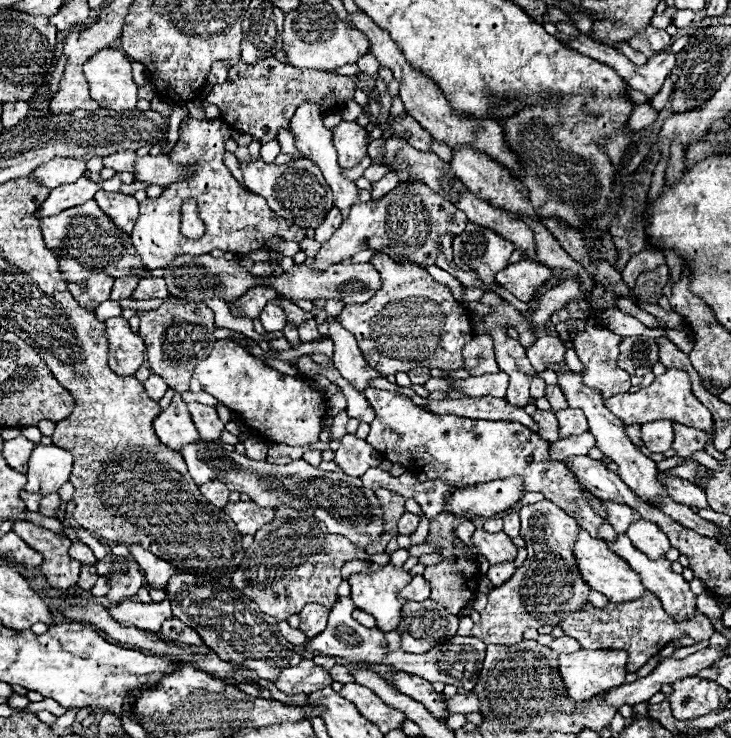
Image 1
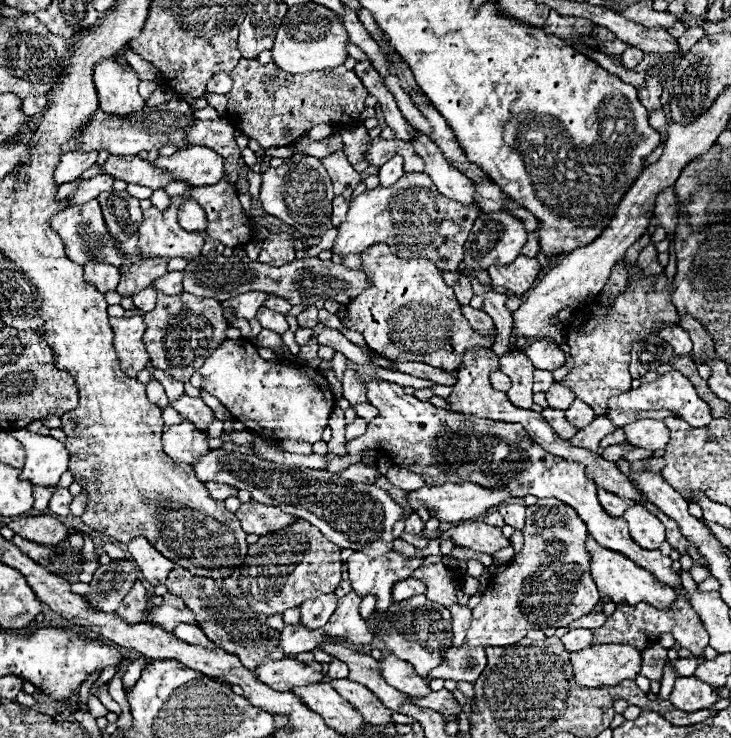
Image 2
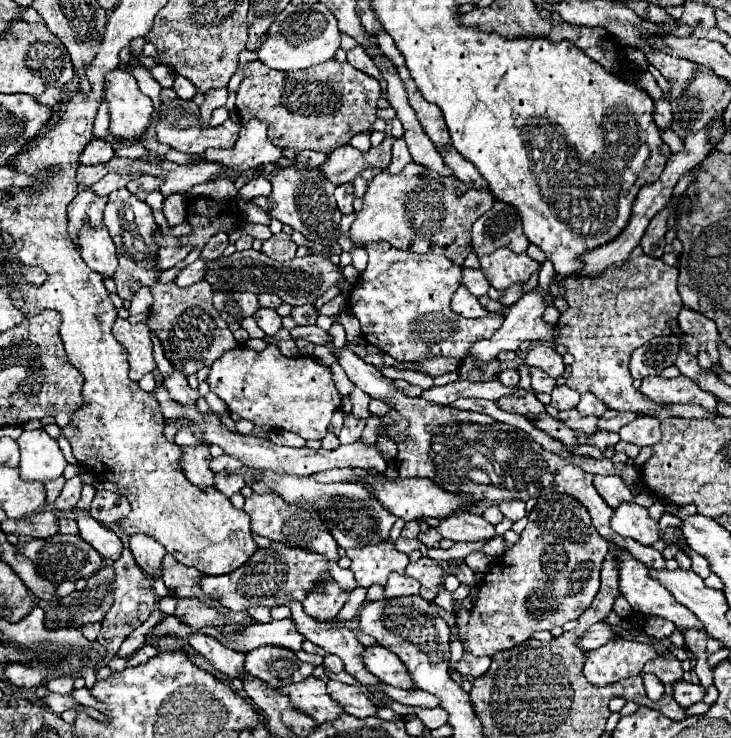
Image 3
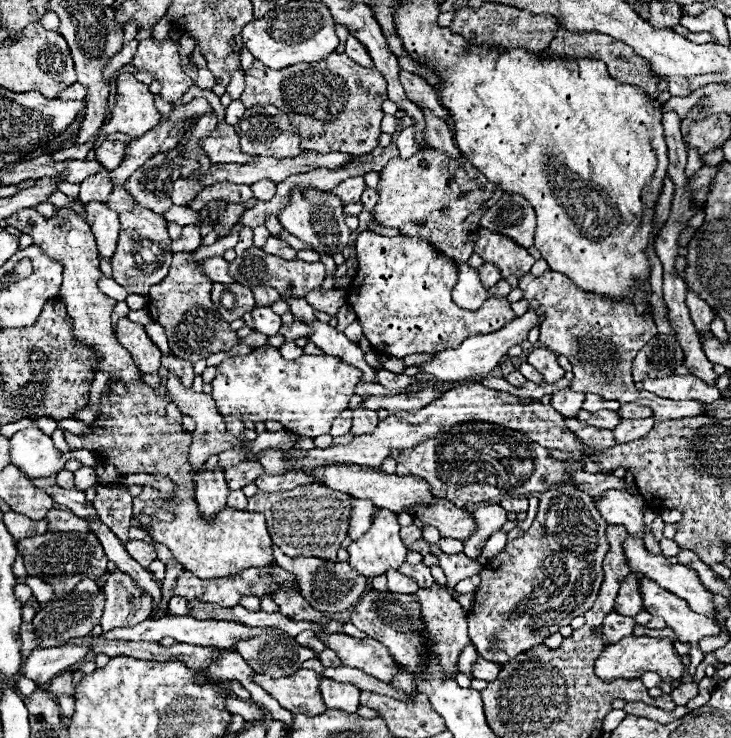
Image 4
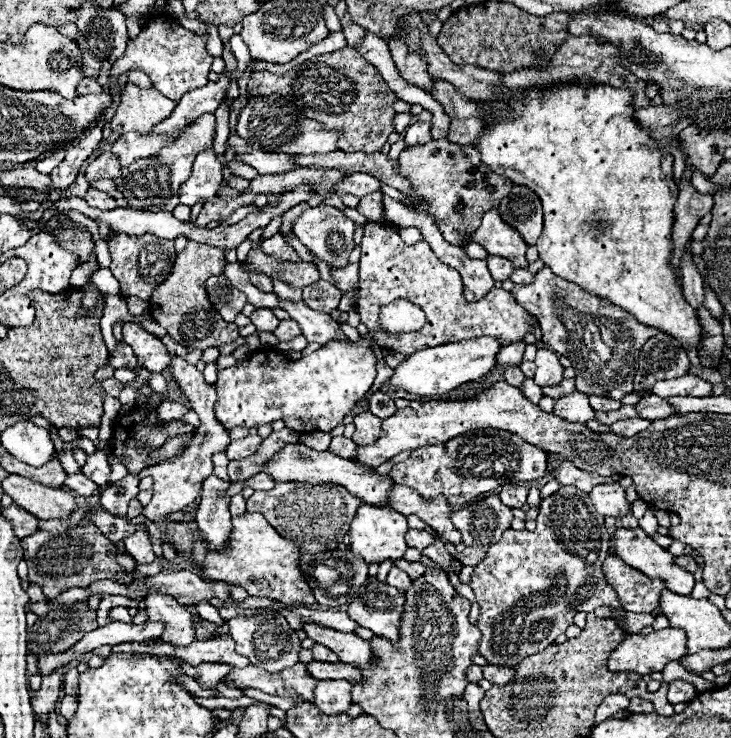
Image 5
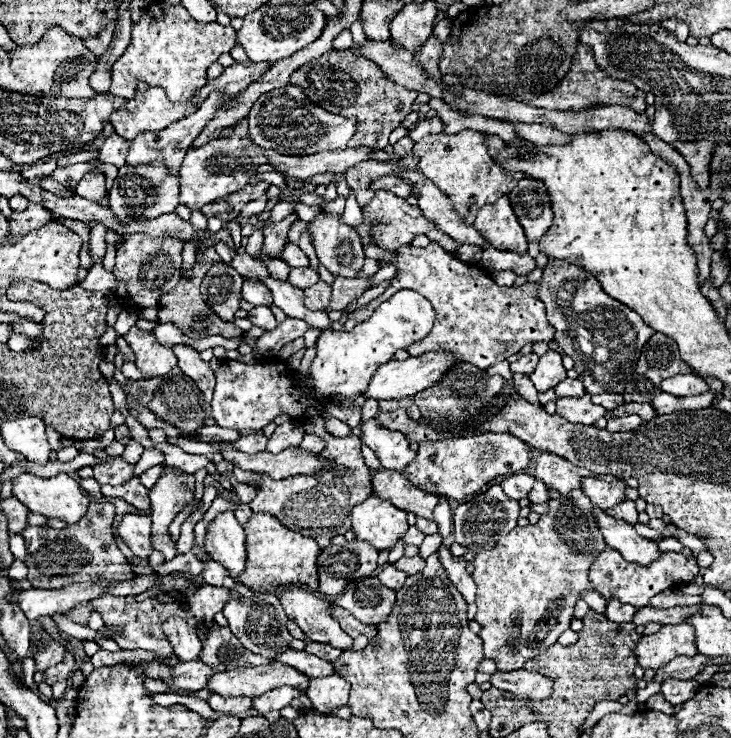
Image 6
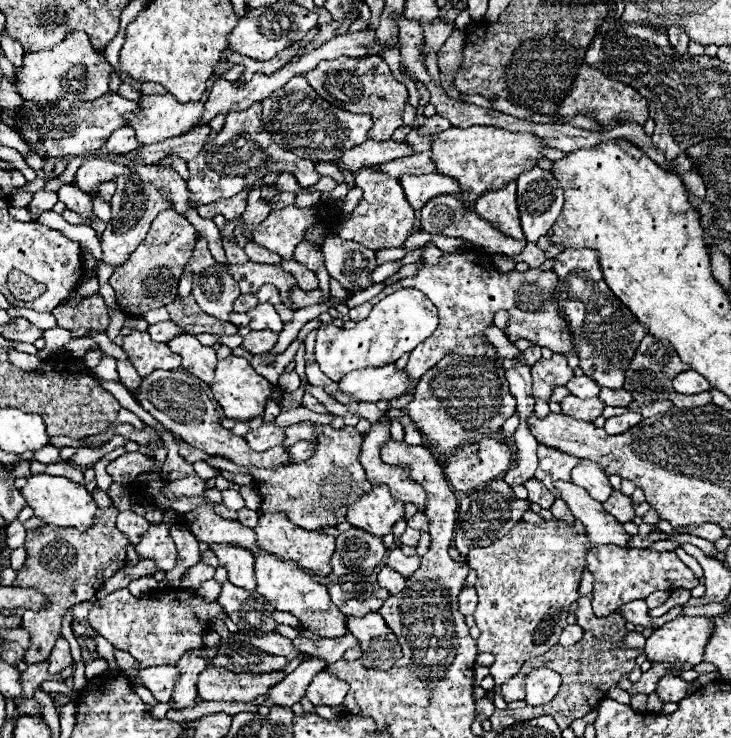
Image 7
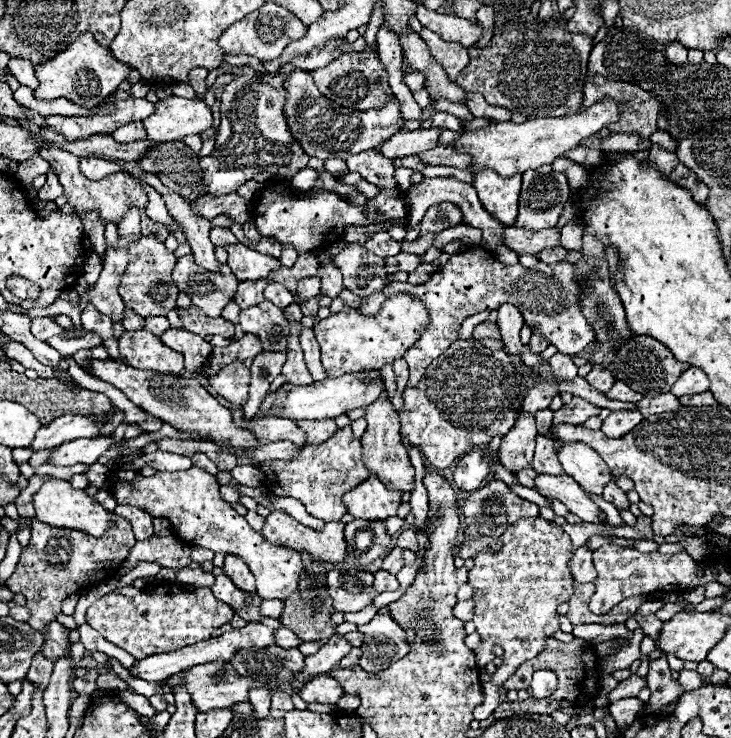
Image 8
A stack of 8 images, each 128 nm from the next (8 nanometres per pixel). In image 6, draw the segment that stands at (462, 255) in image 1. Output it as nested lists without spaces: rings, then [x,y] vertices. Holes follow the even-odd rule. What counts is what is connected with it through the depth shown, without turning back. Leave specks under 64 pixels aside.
[[[522,178],[510,192],[510,202],[528,242],[540,240],[554,222],[554,210],[546,184],[542,180]]]

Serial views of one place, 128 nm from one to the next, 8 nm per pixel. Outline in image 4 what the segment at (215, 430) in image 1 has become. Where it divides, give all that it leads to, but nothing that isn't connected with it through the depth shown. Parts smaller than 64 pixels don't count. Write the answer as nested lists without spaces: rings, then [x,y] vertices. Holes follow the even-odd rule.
[[[166,354],[166,356],[162,356],[162,366],[168,368],[170,372],[174,372],[184,386],[192,384],[192,378],[194,378],[192,368],[194,368],[194,364],[190,360],[182,360],[182,358],[174,356],[174,354]]]

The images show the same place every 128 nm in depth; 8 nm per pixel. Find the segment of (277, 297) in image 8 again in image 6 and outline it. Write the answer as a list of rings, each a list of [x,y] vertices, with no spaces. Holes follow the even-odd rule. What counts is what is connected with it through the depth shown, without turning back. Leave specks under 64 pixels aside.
[[[244,280],[242,296],[254,306],[272,306],[272,292],[258,280]]]

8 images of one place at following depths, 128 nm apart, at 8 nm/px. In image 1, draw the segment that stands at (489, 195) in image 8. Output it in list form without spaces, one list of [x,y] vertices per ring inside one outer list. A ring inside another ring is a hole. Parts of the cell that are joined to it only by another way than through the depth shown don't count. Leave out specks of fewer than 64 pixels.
[[[520,260],[496,274],[496,282],[512,292],[518,300],[530,302],[538,288],[552,276],[550,268],[536,260]]]

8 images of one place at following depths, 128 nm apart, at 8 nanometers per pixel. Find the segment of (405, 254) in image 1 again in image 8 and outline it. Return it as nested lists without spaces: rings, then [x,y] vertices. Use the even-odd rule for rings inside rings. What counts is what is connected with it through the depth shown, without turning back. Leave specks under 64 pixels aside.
[[[602,98],[598,104],[592,104],[586,110],[560,116],[560,118],[532,118],[526,122],[498,122],[482,130],[464,132],[454,146],[458,152],[468,152],[474,156],[474,164],[470,166],[472,174],[476,174],[480,168],[492,168],[500,176],[514,176],[522,174],[526,170],[540,168],[544,164],[552,164],[556,158],[560,158],[564,152],[574,150],[580,146],[582,140],[598,134],[602,128],[614,124],[620,120],[622,114],[622,102],[614,98]]]

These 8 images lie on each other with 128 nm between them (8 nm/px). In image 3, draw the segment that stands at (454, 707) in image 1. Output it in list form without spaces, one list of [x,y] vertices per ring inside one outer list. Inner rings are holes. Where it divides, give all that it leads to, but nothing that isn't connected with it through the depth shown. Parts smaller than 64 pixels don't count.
[[[378,684],[378,690],[388,696],[390,700],[396,700],[400,704],[406,706],[414,706],[414,708],[436,708],[438,700],[434,694],[428,694],[424,690],[418,688],[410,688],[410,690],[402,690],[402,688],[394,688],[388,684]]]

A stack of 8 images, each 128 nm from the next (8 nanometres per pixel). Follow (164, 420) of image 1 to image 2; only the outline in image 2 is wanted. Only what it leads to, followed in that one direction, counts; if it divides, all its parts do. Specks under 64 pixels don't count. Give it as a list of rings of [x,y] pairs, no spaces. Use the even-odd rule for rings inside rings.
[[[154,370],[152,376],[154,376],[162,386],[164,386],[164,390],[166,390],[166,394],[168,394],[170,400],[176,400],[176,396],[184,394],[184,384],[178,382],[178,380],[174,380],[172,376],[168,376],[168,374],[160,372],[160,370]],[[182,422],[178,426],[164,428],[162,442],[164,442],[164,452],[174,462],[186,462],[188,466],[192,466],[198,458],[202,458],[202,454],[210,450],[204,432],[196,430],[192,422]]]

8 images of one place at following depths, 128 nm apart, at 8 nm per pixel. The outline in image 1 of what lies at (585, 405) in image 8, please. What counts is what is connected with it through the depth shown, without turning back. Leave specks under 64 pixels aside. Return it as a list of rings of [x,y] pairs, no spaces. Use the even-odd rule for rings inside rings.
[[[556,384],[546,386],[546,398],[548,398],[548,402],[550,402],[550,406],[552,406],[554,412],[562,410],[562,408],[568,408],[568,400],[566,400],[564,392]]]

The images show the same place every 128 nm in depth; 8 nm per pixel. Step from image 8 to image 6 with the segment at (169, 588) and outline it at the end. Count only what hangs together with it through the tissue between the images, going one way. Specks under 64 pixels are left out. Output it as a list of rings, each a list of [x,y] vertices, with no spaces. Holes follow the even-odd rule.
[[[102,594],[100,598],[92,600],[94,610],[102,616],[104,624],[108,628],[116,628],[118,632],[114,634],[114,642],[120,646],[120,650],[148,650],[154,656],[162,660],[174,658],[174,650],[170,648],[170,642],[166,640],[166,634],[162,632],[162,620],[168,620],[170,616],[184,618],[192,628],[196,628],[196,618],[194,614],[186,612],[180,604],[164,604],[154,598],[142,600],[142,602],[126,602],[122,596],[112,596],[112,594]]]

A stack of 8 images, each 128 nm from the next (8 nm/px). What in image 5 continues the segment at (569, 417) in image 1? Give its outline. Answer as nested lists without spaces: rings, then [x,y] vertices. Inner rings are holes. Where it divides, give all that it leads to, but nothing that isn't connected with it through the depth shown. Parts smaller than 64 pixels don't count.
[[[590,396],[590,406],[594,410],[600,410],[600,412],[610,412],[610,410],[618,410],[622,406],[620,400],[610,400],[606,396]]]

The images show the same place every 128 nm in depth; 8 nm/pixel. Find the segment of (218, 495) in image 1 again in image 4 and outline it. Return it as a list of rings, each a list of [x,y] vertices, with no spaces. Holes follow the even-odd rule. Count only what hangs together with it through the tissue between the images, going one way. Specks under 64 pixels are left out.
[[[246,460],[234,468],[224,468],[230,490],[240,490],[242,486],[254,482],[262,472],[264,472],[264,468],[262,468],[262,464],[258,464],[258,460]]]

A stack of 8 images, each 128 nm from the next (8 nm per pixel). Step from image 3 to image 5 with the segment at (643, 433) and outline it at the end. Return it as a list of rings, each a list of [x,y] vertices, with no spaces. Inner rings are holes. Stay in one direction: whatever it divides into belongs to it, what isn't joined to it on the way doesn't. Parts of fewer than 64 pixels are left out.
[[[628,418],[628,420],[618,420],[610,426],[610,432],[620,434],[620,436],[636,436],[640,432],[644,432],[650,426],[650,420],[642,420],[642,418]]]

